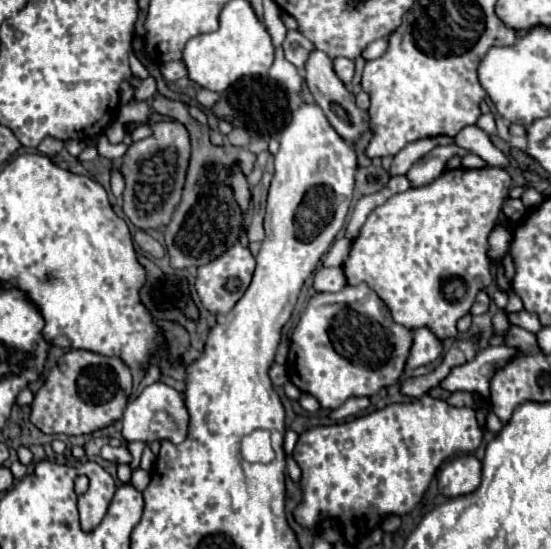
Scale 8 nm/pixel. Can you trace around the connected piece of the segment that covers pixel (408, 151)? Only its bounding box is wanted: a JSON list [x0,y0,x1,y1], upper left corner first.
[389,138,453,176]

